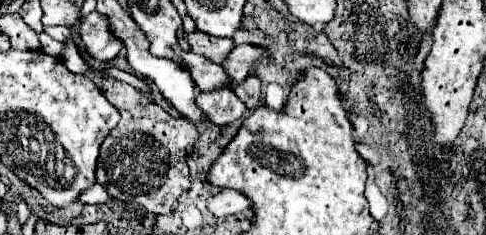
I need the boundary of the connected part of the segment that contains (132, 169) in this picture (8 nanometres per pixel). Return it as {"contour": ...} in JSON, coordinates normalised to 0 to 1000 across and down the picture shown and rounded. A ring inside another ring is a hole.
{"contour":[[[212,323],[208,391],[245,468],[249,511],[245,511],[245,528],[224,562],[224,579],[208,613],[195,766],[224,817],[224,834],[233,834],[241,851],[282,860],[294,894],[302,894],[311,911],[323,911],[323,919],[327,911],[348,911],[356,894],[356,868],[364,860],[364,843],[377,817],[385,817],[389,783],[393,783],[389,715],[385,715],[385,689],[381,689],[381,655],[409,596],[405,545],[389,511],[381,511],[381,502],[348,494],[311,417],[294,409],[274,366],[249,349],[249,340],[237,340],[228,323]]]}

